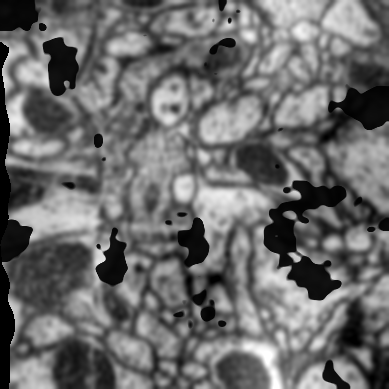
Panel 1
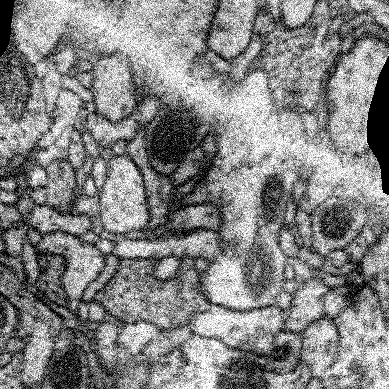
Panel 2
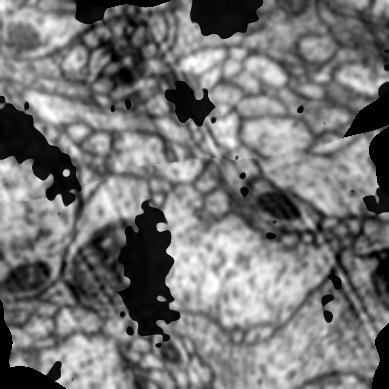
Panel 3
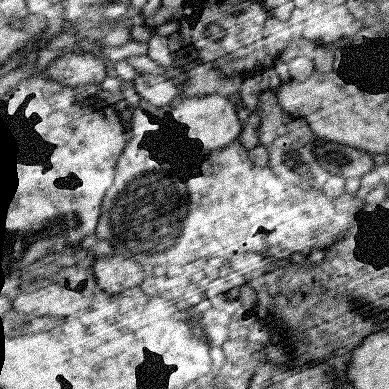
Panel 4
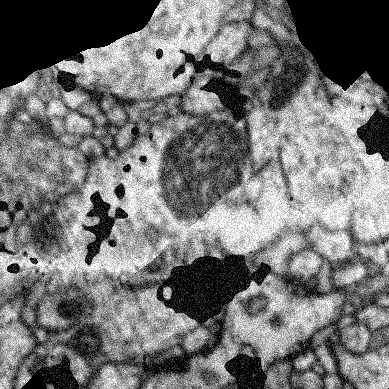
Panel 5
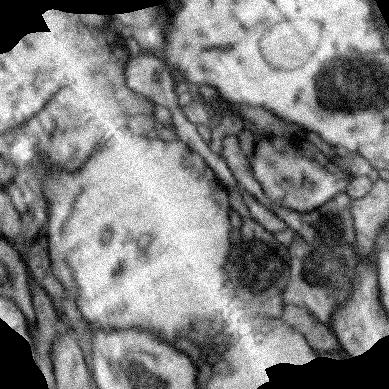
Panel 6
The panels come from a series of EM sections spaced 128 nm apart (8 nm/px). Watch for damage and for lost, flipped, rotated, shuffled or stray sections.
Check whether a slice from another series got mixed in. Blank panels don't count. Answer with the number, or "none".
6

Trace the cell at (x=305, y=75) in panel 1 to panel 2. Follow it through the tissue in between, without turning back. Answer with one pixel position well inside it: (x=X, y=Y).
(x=57, y=141)

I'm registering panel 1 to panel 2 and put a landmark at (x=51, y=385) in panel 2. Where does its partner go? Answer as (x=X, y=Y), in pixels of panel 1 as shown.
(x=41, y=106)

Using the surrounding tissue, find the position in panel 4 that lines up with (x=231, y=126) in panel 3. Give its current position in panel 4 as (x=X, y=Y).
(x=312, y=62)

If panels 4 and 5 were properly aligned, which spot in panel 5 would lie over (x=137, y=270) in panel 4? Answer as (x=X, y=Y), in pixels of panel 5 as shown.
(x=181, y=106)

